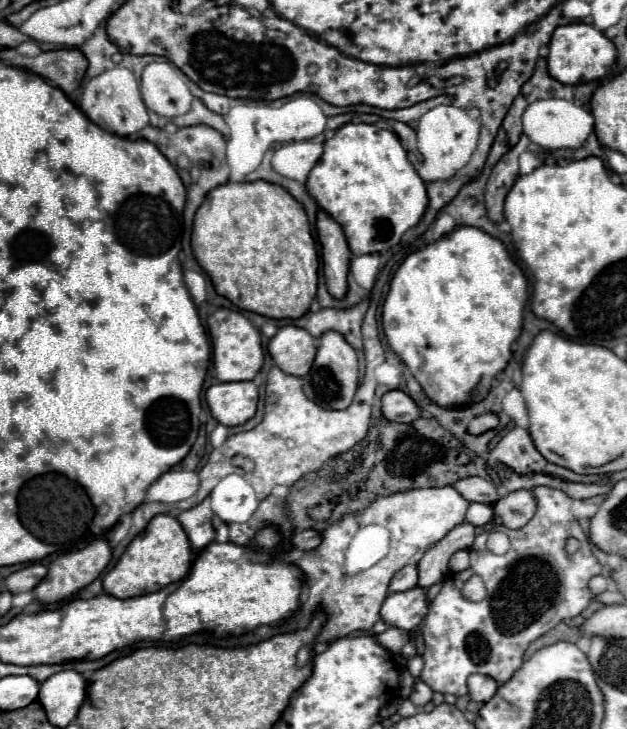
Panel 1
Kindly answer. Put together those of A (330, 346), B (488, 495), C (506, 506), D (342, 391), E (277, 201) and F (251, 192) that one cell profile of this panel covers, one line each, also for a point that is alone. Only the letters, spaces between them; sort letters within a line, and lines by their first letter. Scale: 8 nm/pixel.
A D
B
C
E F

